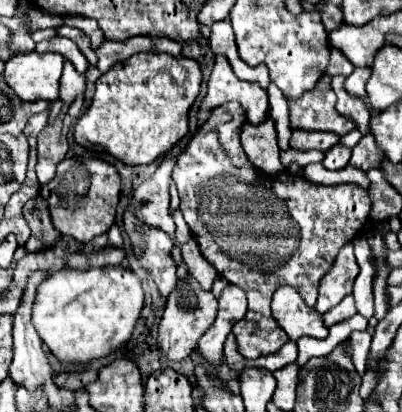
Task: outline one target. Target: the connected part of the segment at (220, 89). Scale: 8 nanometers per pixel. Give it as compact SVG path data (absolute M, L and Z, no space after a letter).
M216 56L214 70L208 80L208 92L202 100L200 110L212 110L216 106L222 106L226 102L240 102L246 120L250 124L262 124L268 116L268 96L266 90L262 90L258 84L242 82L236 78L236 74L230 68L230 62L226 56Z

